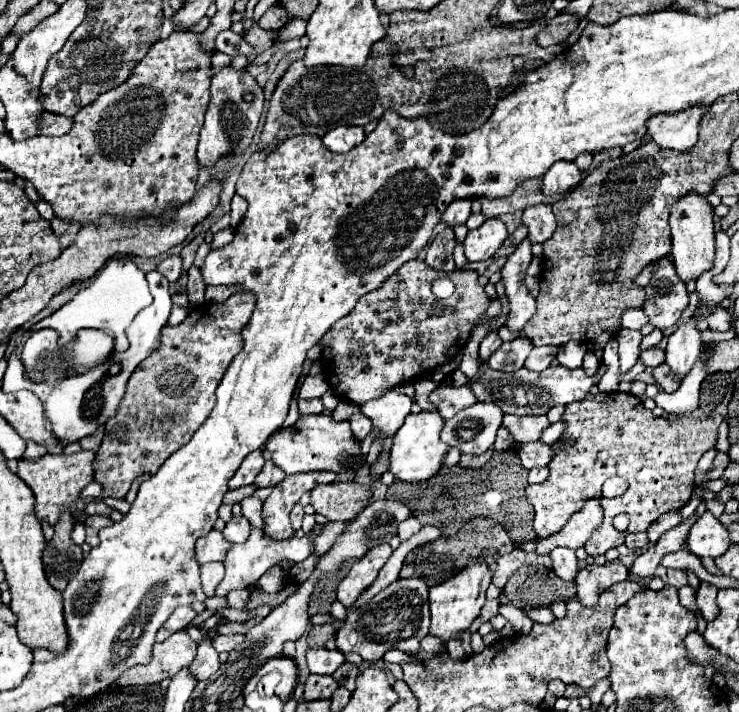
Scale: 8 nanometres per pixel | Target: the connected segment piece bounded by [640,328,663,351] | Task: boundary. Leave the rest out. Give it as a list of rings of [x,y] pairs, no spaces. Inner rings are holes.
[[[655,328],[652,333],[643,336],[640,343],[640,351],[655,347],[663,338],[663,333],[660,329]]]

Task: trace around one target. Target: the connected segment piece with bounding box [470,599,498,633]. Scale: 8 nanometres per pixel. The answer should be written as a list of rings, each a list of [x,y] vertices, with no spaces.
[[[488,599],[488,601],[484,603],[480,615],[471,624],[470,632],[477,632],[483,623],[490,621],[490,619],[496,617],[496,615],[498,615],[498,599]]]

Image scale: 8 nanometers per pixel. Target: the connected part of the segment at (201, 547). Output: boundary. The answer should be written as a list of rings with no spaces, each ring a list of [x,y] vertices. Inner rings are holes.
[[[212,529],[210,535],[196,541],[196,561],[200,565],[204,565],[208,561],[222,561],[230,547],[232,545],[222,537],[222,533]]]

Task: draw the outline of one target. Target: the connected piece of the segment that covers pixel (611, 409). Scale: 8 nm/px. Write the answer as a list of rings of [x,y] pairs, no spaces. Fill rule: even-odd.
[[[614,391],[614,394],[588,394],[582,401],[570,403],[566,407],[562,421],[568,425],[566,433],[562,437],[574,439],[576,445],[556,453],[556,457],[550,463],[550,477],[544,483],[526,487],[526,497],[536,509],[534,531],[540,539],[550,537],[550,535],[558,533],[568,523],[568,519],[584,507],[584,503],[588,499],[600,499],[600,505],[604,509],[604,519],[596,527],[596,531],[590,535],[588,543],[584,545],[586,553],[596,557],[596,555],[604,555],[612,547],[620,547],[628,533],[646,531],[660,515],[664,515],[668,511],[678,511],[688,503],[688,499],[692,497],[694,485],[696,485],[694,483],[696,465],[698,465],[700,457],[710,447],[716,445],[718,425],[722,423],[722,415],[714,415],[708,419],[696,419],[696,417],[684,417],[684,415],[676,417],[676,419],[664,419],[664,417],[656,417],[652,411],[648,411],[638,397],[634,397],[630,393]],[[614,475],[620,475],[628,481],[628,491],[624,493],[624,497],[606,499],[606,497],[602,497],[602,483]],[[618,513],[626,513],[630,517],[628,531],[624,531],[624,533],[616,531],[612,525],[612,519]]]

